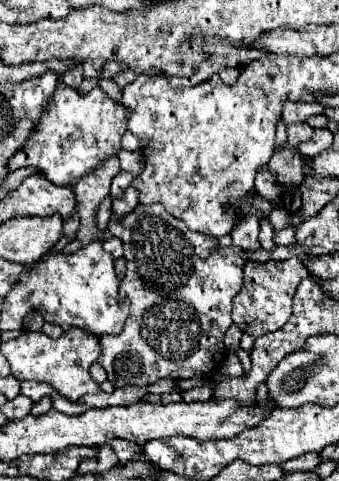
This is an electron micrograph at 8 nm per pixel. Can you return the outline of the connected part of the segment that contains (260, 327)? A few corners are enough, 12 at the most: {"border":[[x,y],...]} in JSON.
{"border":[[300,259],[248,261],[232,321],[254,339],[280,329],[308,277]]}

